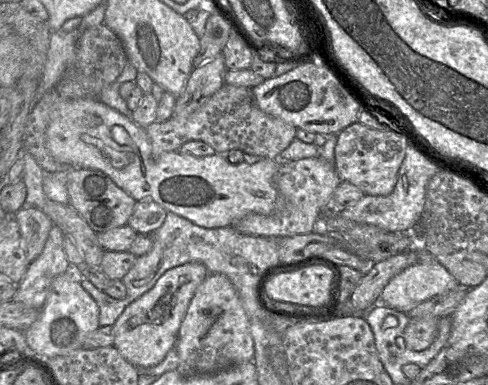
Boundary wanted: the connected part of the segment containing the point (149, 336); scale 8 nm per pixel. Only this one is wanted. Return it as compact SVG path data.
M190 262L166 271L156 284L130 303L114 323L114 347L135 367L159 364L175 347L178 332L198 286L208 276L205 265Z

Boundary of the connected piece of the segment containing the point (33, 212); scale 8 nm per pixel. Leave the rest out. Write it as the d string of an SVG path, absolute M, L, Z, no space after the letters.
M23 206L13 217L19 225L27 259L34 261L43 251L54 224L40 209L33 207Z

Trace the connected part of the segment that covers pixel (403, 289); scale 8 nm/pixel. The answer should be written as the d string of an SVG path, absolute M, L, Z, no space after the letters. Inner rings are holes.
M417 262L395 275L383 288L373 306L389 306L406 313L457 284L455 278L439 262Z

